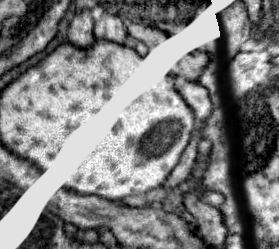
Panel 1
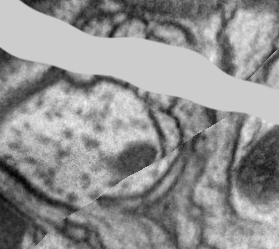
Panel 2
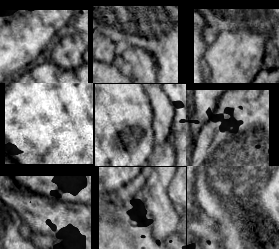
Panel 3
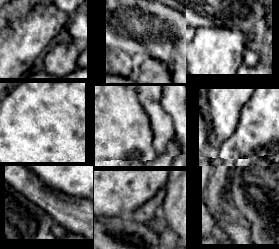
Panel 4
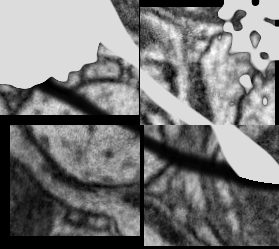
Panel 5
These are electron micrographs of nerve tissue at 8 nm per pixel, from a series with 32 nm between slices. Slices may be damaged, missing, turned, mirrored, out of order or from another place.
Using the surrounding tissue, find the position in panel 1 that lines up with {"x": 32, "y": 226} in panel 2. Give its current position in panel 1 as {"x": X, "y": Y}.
{"x": 63, "y": 223}

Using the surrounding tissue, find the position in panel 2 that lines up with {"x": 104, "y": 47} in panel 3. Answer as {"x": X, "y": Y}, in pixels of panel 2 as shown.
{"x": 136, "y": 28}

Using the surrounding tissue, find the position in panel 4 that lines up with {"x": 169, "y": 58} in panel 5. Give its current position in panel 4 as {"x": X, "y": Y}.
{"x": 174, "y": 54}

